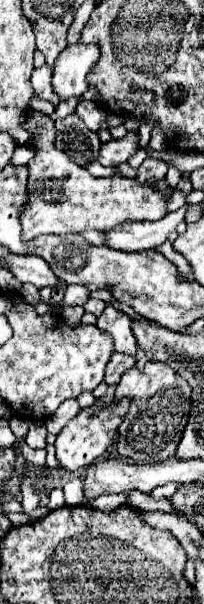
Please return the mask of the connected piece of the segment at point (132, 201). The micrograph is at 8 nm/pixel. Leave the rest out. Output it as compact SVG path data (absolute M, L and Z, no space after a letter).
M31 111L25 119L25 129L33 135L33 145L37 147L37 155L27 163L29 167L29 199L23 209L23 217L19 217L23 227L23 241L31 241L39 235L67 235L67 233L81 233L85 229L107 231L117 227L119 223L127 221L157 221L165 215L165 203L171 197L171 189L167 189L165 179L155 185L139 185L135 179L127 179L121 175L115 177L93 177L89 171L75 165L63 151L55 147L55 127L49 115Z

